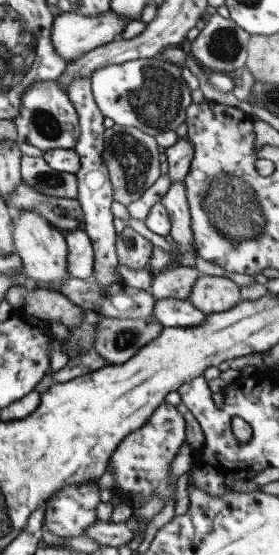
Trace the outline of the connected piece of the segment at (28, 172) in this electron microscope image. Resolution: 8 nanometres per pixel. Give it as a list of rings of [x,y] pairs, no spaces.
[[[22,155],[21,180],[44,196],[75,199],[77,180],[75,174],[50,168],[42,157]]]

